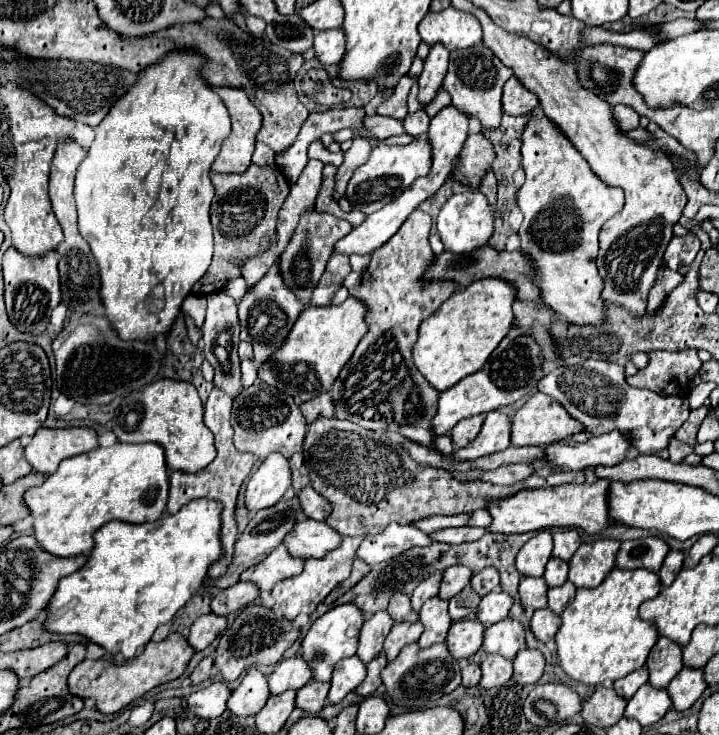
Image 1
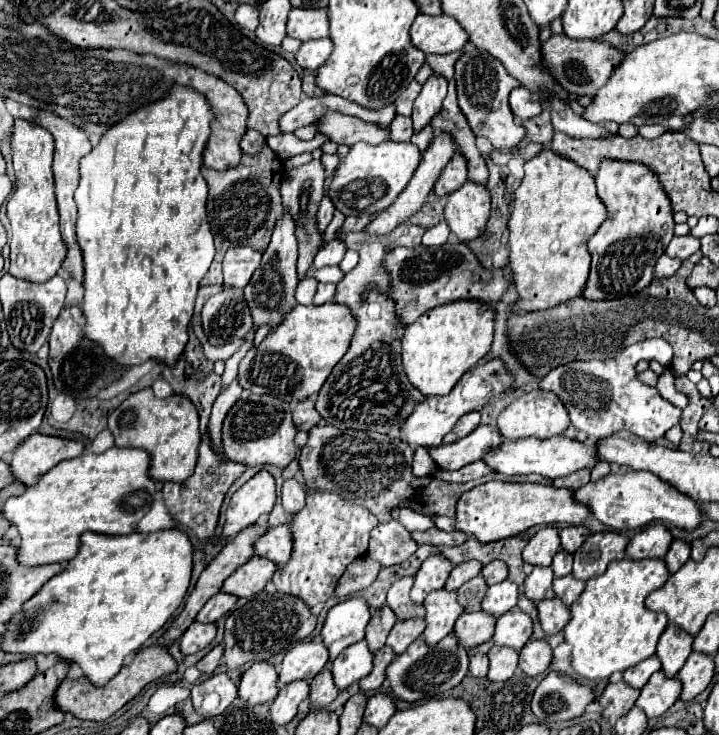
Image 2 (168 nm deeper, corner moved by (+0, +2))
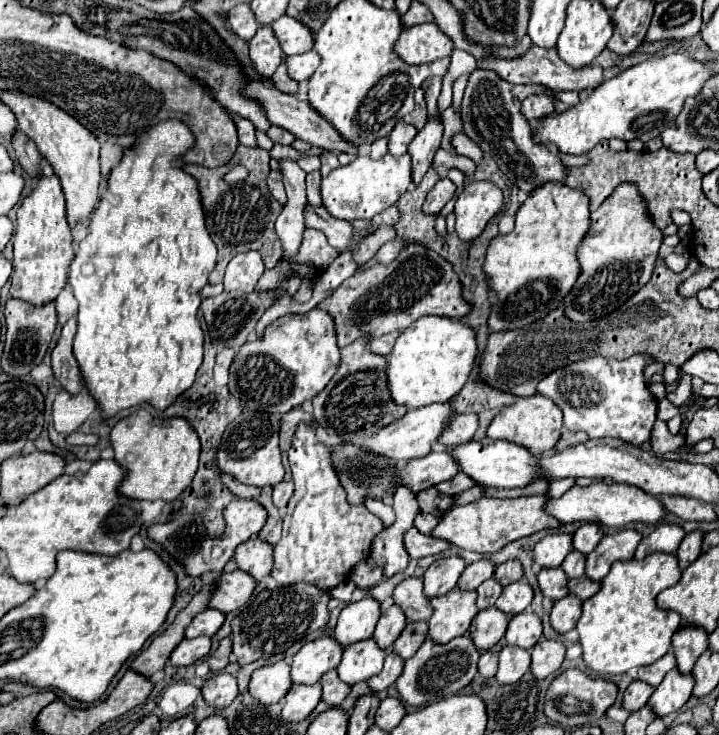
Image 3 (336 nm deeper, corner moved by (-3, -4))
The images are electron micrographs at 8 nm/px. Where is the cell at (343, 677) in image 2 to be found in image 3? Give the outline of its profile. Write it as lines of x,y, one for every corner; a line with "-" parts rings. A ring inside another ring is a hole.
372,638
362,640
358,644
352,644
350,648
344,648
338,674
346,684
368,680
370,676
382,670
384,658
386,658
386,650
378,648
378,644

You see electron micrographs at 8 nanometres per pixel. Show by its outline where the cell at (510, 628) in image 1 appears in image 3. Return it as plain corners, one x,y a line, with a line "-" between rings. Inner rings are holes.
522,612
516,614
506,630
506,642
510,646
520,646
520,648
532,648
542,636
542,620
532,612

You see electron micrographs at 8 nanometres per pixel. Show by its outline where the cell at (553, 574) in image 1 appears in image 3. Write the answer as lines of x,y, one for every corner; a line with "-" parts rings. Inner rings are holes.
572,550
566,560
562,562
562,570
566,572
568,578
580,578
586,570
586,556
580,554
578,550

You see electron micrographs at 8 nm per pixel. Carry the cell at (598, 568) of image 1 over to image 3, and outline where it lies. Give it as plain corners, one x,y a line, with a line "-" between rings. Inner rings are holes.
624,528
614,534
606,534
598,548
588,554
586,558
586,576
600,582
608,572
612,562
616,560
630,560
636,552
636,546
640,542
640,532

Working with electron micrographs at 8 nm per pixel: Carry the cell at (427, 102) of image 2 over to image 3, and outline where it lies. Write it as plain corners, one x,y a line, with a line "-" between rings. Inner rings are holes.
432,118
426,126
416,134
416,138
408,146
408,154
412,156
412,184
418,186
428,168
432,166
434,154
442,142
442,120

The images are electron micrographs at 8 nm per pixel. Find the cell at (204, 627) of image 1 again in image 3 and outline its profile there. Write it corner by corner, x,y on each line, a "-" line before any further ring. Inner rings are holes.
192,638
192,640
182,640
176,648
174,654
170,654
170,664
172,666
192,666
198,660
206,658
210,652
210,638

